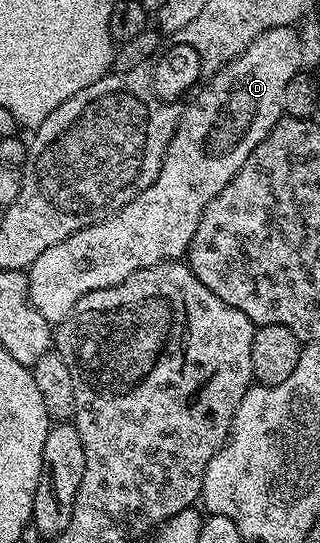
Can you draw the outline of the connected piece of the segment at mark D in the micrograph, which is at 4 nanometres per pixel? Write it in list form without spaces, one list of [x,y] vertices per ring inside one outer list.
[[[292,25],[263,31],[235,59],[222,65],[218,73],[210,76],[196,90],[197,98],[184,106],[155,183],[147,187],[147,191],[135,195],[135,199],[131,199],[131,203],[124,205],[115,215],[91,227],[83,227],[83,231],[75,231],[75,235],[63,239],[63,243],[55,243],[55,247],[47,247],[47,251],[35,259],[35,263],[27,270],[28,295],[29,302],[35,311],[39,311],[39,315],[43,315],[43,319],[50,323],[65,321],[83,295],[115,287],[135,271],[143,271],[161,261],[175,261],[188,254],[195,227],[199,227],[199,219],[207,203],[211,203],[211,199],[215,199],[215,195],[219,195],[219,191],[231,183],[239,167],[247,163],[251,151],[255,151],[263,139],[267,139],[275,123],[285,113],[283,95],[287,91],[287,83],[291,83],[291,79],[295,79],[295,75],[303,69],[301,41],[297,38],[297,31]]]

